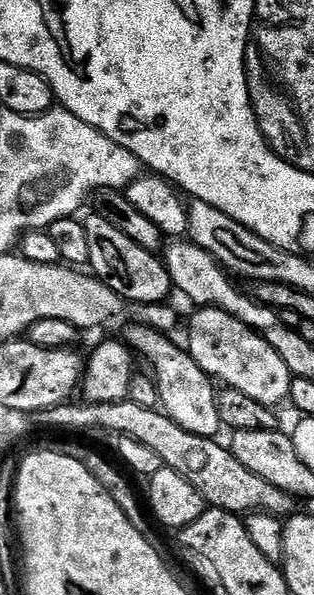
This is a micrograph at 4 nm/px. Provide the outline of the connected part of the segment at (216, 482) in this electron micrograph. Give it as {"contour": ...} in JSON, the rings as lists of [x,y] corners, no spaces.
{"contour":[[[130,398],[116,403],[75,402],[68,401],[44,411],[23,411],[19,419],[29,427],[60,427],[63,431],[87,431],[90,427],[100,427],[103,431],[112,431],[112,436],[124,435],[133,441],[141,441],[141,445],[153,449],[153,453],[161,457],[164,467],[176,471],[204,504],[232,511],[236,517],[247,517],[252,513],[276,517],[296,514],[294,495],[277,489],[277,485],[269,485],[269,481],[257,477],[257,473],[249,473],[249,469],[245,469],[245,465],[241,465],[241,461],[237,461],[224,444],[222,447],[215,439],[197,437],[197,433],[181,429],[181,425],[163,414],[162,410],[137,405]]]}

